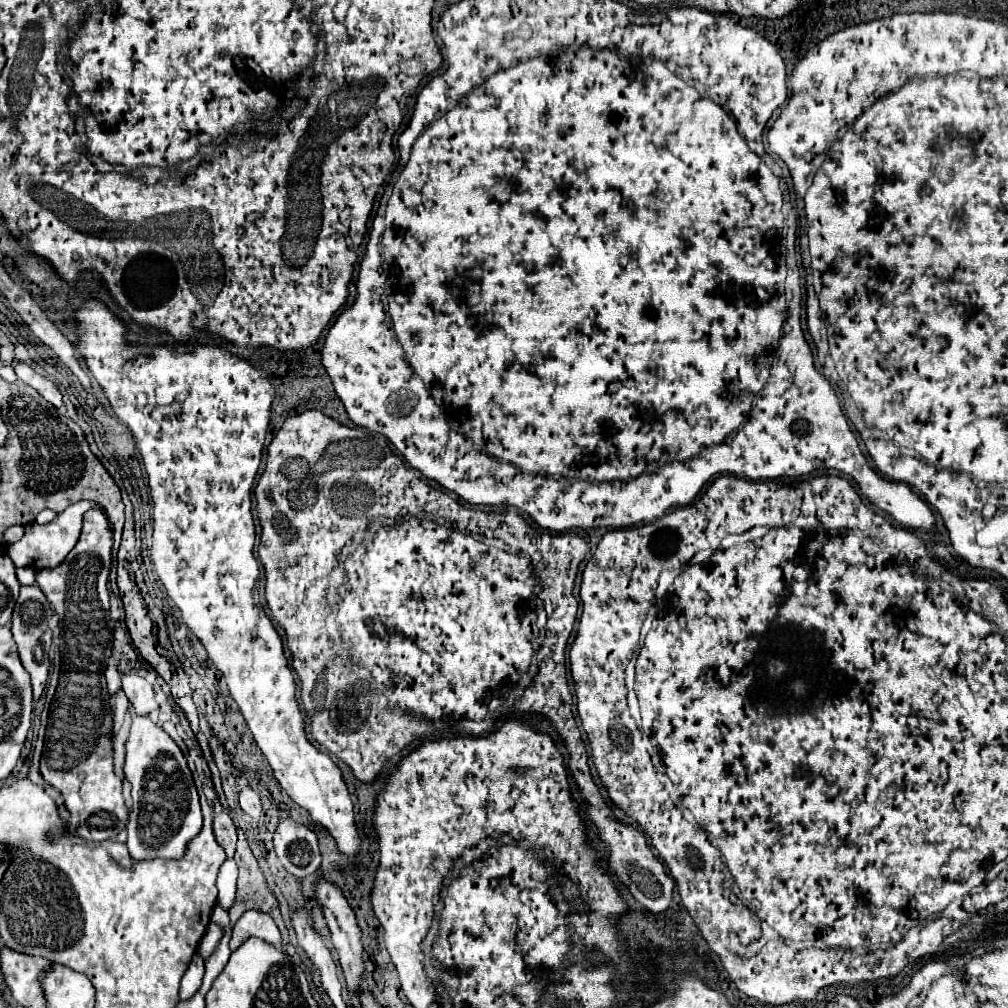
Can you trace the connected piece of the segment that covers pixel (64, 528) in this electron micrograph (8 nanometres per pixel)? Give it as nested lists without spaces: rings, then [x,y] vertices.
[[[82,500],[74,503],[64,512],[57,514],[52,522],[44,524],[44,526],[38,524],[38,530],[34,530],[34,528],[28,530],[28,532],[24,530],[24,536],[18,542],[8,546],[8,556],[12,558],[12,562],[16,566],[30,566],[30,568],[36,568],[36,570],[38,568],[54,568],[54,566],[58,566],[62,562],[62,558],[66,558],[70,548],[74,548],[74,544],[78,540],[78,532],[82,528],[83,514],[90,508],[96,508],[96,510],[106,514],[106,510],[96,502]]]

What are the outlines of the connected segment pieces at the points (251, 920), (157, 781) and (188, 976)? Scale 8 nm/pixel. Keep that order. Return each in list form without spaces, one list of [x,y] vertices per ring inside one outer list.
[[[246,912],[242,916],[242,920],[238,920],[238,924],[232,930],[230,950],[234,952],[248,938],[262,938],[264,942],[274,944],[274,946],[280,944],[280,932],[278,932],[274,920],[262,912]]]
[[[132,712],[132,728],[130,736],[126,742],[126,776],[128,782],[132,784],[132,812],[128,820],[128,852],[130,858],[140,862],[140,860],[154,860],[154,858],[166,858],[166,860],[178,860],[186,854],[186,848],[190,840],[194,840],[202,828],[202,812],[200,812],[200,802],[198,802],[198,792],[192,780],[192,772],[184,760],[182,750],[176,746],[176,742],[156,724],[150,720],[136,716]]]
[[[194,954],[186,974],[182,976],[182,986],[180,986],[180,998],[182,1000],[190,998],[200,988],[202,976],[204,976],[204,960],[200,958],[200,954]]]

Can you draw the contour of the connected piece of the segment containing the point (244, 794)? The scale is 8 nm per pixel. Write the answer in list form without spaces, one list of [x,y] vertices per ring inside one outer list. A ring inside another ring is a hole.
[[[246,786],[246,788],[240,790],[240,794],[238,794],[238,802],[240,802],[240,808],[242,808],[248,816],[252,816],[254,820],[260,818],[260,814],[262,814],[260,796],[258,796],[258,792],[254,792],[250,786]]]

